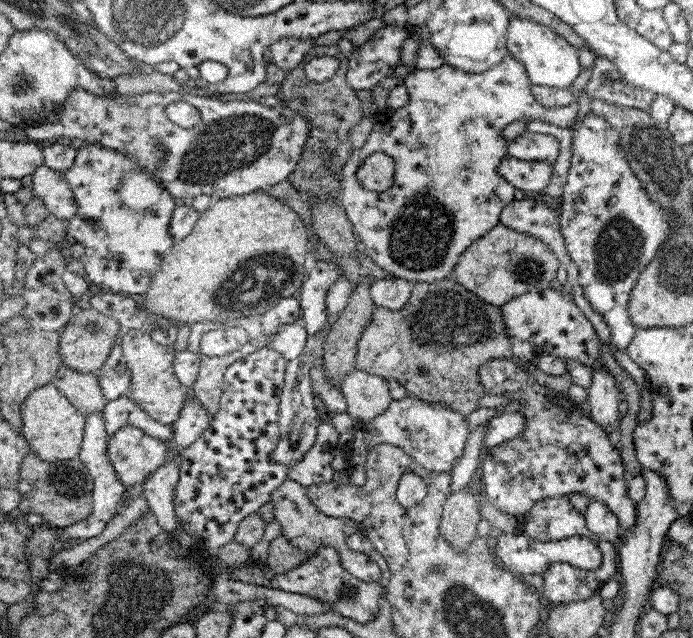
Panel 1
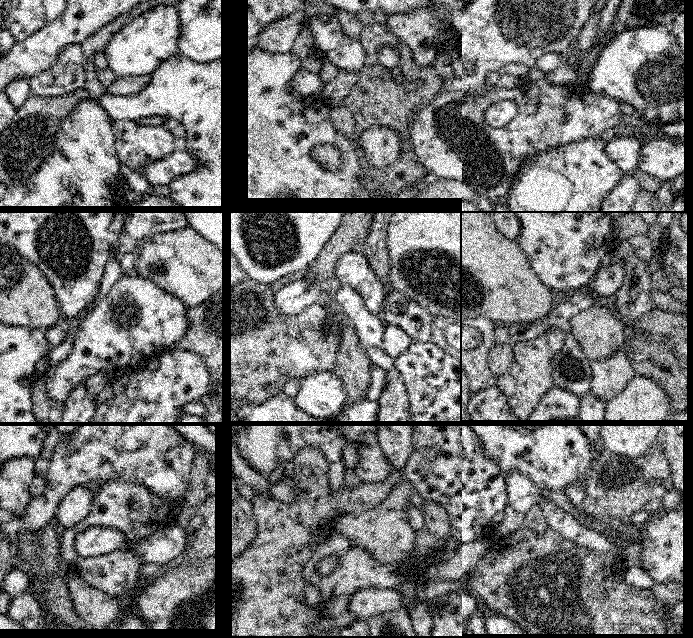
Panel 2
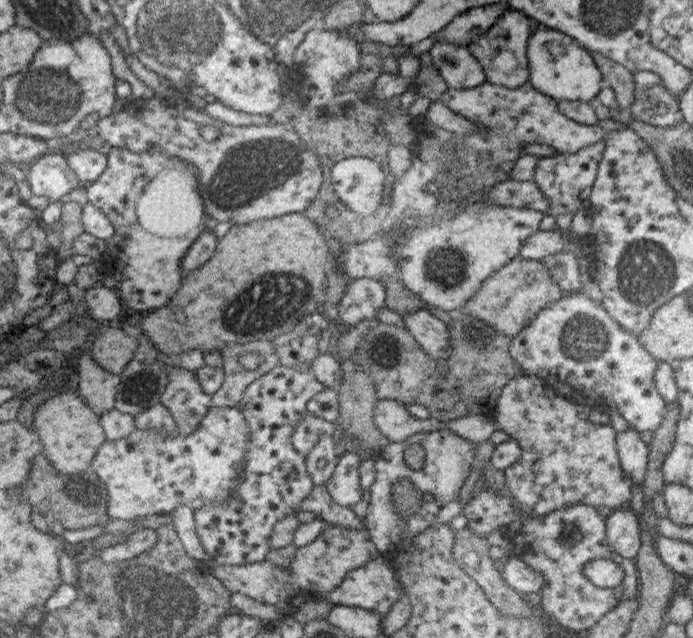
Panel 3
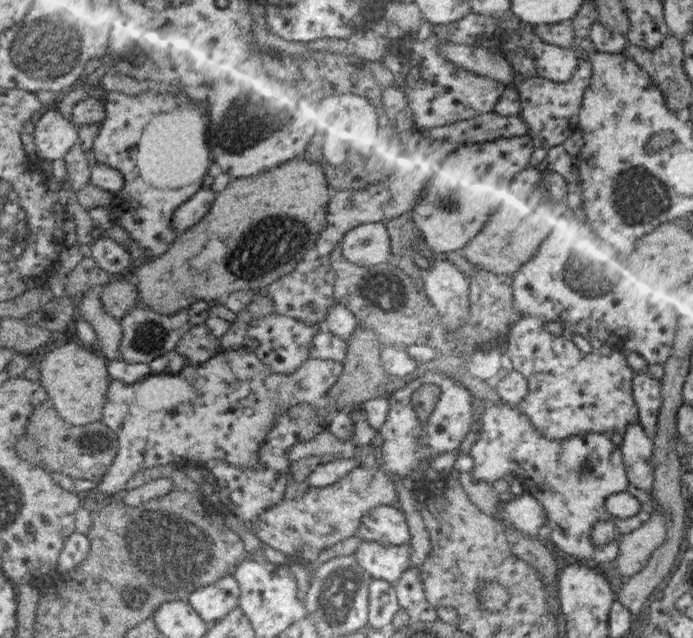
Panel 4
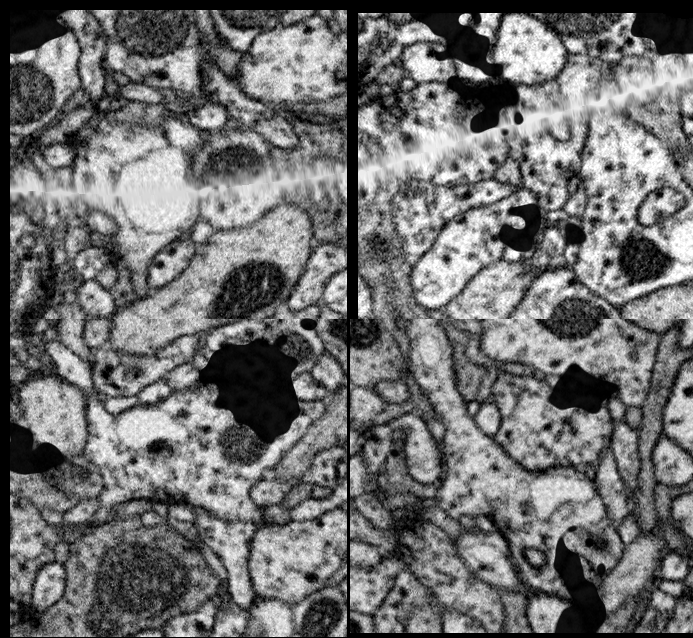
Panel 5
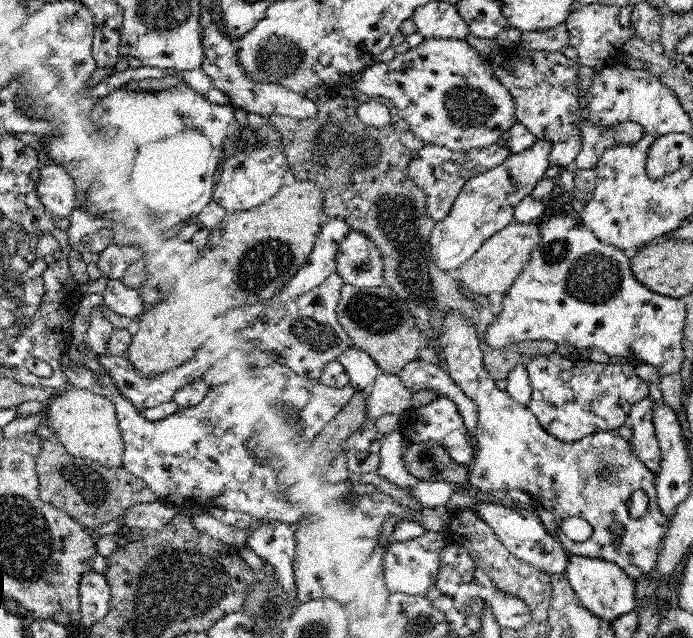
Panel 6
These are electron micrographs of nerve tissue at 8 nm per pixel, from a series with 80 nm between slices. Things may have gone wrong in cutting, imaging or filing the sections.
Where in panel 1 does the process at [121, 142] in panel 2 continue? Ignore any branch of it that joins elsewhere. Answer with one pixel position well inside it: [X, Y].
[534, 147]

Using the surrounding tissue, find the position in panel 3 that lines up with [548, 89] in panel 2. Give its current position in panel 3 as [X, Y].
[163, 106]

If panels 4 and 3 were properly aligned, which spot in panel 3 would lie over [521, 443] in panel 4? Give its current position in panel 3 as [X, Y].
[508, 507]

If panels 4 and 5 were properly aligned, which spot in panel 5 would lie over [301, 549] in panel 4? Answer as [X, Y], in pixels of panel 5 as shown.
[280, 586]

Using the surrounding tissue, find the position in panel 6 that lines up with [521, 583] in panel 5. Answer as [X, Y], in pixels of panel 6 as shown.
[564, 554]

